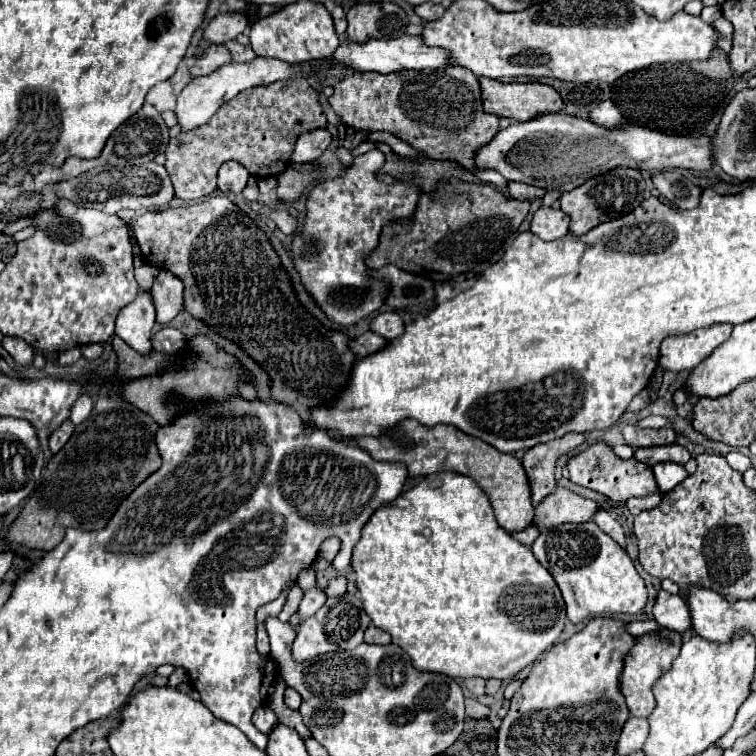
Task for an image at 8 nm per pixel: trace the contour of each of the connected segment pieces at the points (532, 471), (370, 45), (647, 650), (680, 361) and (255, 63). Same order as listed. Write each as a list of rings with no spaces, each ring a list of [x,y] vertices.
[[[567,434],[557,442],[547,442],[545,446],[533,446],[533,450],[525,452],[525,472],[531,486],[531,502],[537,506],[547,494],[555,490],[555,462],[561,454],[583,444],[583,434]]]
[[[403,34],[401,38],[393,40],[369,40],[365,44],[355,44],[355,42],[343,42],[337,52],[331,56],[335,62],[343,62],[349,66],[349,70],[371,70],[371,72],[397,72],[397,70],[425,70],[425,68],[445,68],[451,64],[449,54],[445,48],[439,46],[427,46],[421,36],[411,36]]]
[[[661,628],[661,632],[657,634],[647,634],[647,636],[639,636],[637,644],[629,650],[627,658],[625,658],[625,668],[621,674],[621,692],[627,700],[629,712],[633,716],[649,716],[655,708],[655,698],[653,698],[653,684],[671,668],[673,660],[677,658],[679,650],[681,650],[681,634],[669,628]]]
[[[715,324],[709,328],[693,330],[689,334],[667,336],[661,342],[659,364],[671,372],[693,370],[707,356],[711,356],[715,348],[719,348],[725,340],[729,340],[731,328],[733,326],[729,324]]]
[[[255,58],[249,64],[237,64],[237,62],[229,62],[225,66],[221,66],[219,70],[215,70],[209,76],[197,76],[193,78],[177,96],[177,106],[175,106],[175,116],[177,122],[181,126],[181,132],[185,130],[193,130],[197,126],[201,126],[203,122],[209,122],[209,118],[219,110],[221,104],[225,104],[227,100],[235,98],[239,92],[247,90],[247,88],[255,88],[255,86],[263,86],[263,84],[271,84],[277,80],[285,80],[285,78],[295,78],[295,76],[307,76],[311,72],[311,64],[301,64],[301,66],[291,66],[287,62],[279,62],[273,58]]]

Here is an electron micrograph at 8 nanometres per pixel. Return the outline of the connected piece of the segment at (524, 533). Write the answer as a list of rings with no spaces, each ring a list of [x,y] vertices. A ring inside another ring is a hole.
[[[533,524],[527,526],[527,528],[521,530],[521,532],[513,532],[513,538],[519,540],[519,542],[523,542],[525,546],[531,546],[537,536],[539,536],[539,530],[537,530],[537,526],[533,526]]]

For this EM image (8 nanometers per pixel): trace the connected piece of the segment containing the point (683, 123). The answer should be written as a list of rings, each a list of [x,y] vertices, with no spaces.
[[[715,48],[705,62],[649,66],[635,74],[629,72],[611,86],[611,100],[627,122],[661,130],[665,134],[713,136],[727,100],[731,98],[731,90],[735,96],[737,84],[727,54],[721,48]]]

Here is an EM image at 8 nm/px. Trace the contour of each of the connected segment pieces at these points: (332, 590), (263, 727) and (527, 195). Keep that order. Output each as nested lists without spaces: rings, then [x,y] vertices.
[[[337,576],[337,578],[333,578],[333,580],[327,584],[325,592],[327,592],[327,596],[341,596],[341,594],[345,594],[345,592],[347,592],[347,576]]]
[[[261,706],[253,712],[253,724],[257,730],[261,730],[263,734],[269,734],[273,730],[273,726],[277,724],[277,716],[273,714],[271,708],[267,706]]]
[[[507,182],[507,192],[515,200],[533,200],[533,198],[541,198],[545,194],[543,188],[535,188],[535,186],[521,184],[521,182]]]

